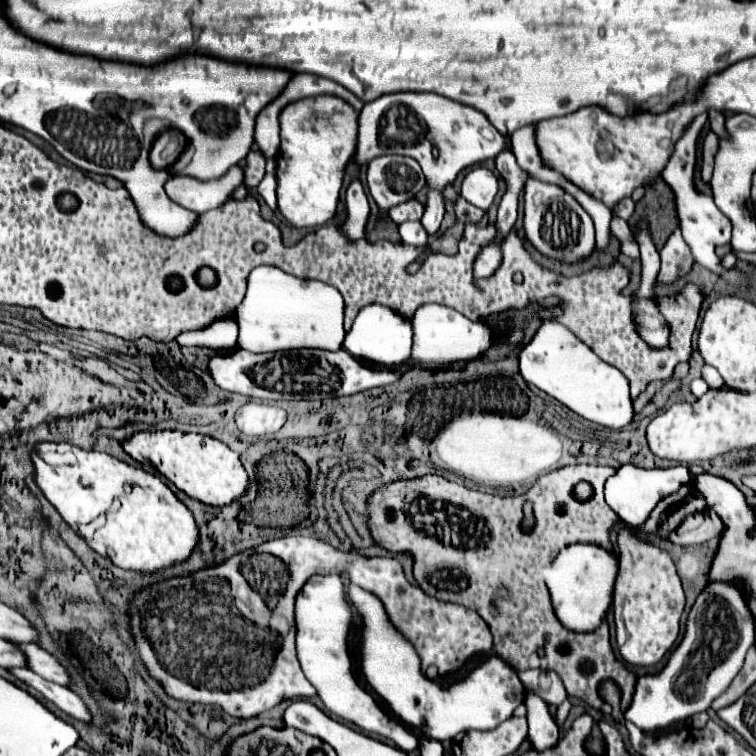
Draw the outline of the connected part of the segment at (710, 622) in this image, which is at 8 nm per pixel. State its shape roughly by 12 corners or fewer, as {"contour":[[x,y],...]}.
{"contour":[[705,586],[685,636],[637,680],[625,720],[657,732],[709,710],[755,620],[741,588]]}

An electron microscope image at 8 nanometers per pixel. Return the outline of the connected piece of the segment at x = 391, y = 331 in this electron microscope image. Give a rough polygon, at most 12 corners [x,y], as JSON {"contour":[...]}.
{"contour":[[369,304],[345,350],[381,366],[411,362],[413,324]]}

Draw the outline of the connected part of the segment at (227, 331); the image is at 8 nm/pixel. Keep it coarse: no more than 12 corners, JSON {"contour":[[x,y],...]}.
{"contour":[[219,318],[205,328],[177,336],[181,346],[231,350],[237,320]]}

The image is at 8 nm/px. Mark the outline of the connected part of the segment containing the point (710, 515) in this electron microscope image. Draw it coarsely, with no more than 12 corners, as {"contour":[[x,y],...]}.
{"contour":[[705,508],[687,516],[669,536],[693,546],[719,538],[721,518]]}

